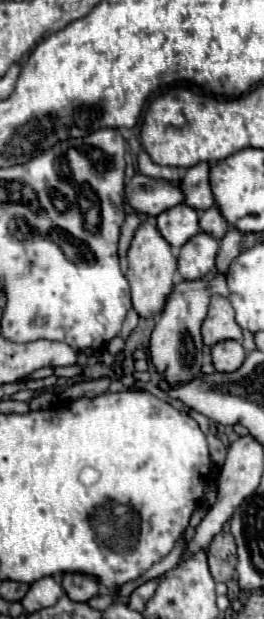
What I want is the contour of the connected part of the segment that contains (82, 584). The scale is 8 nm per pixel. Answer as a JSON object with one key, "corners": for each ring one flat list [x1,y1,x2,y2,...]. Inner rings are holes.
{"corners":[[63,574,61,586,73,602,87,602,99,592,99,582,93,576,85,574]]}

